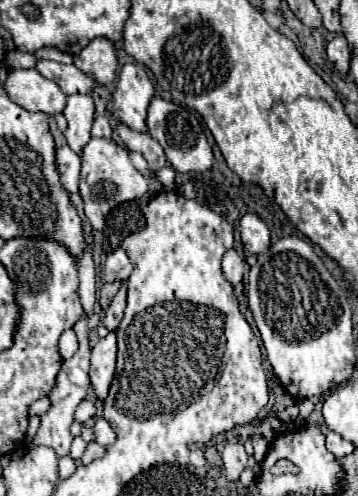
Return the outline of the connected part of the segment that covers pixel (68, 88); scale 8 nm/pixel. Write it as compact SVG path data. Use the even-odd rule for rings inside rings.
M38 59L36 69L50 81L58 83L58 87L66 95L74 93L92 93L94 79L86 73L82 73L76 65L64 65L58 61L48 61L48 59Z

